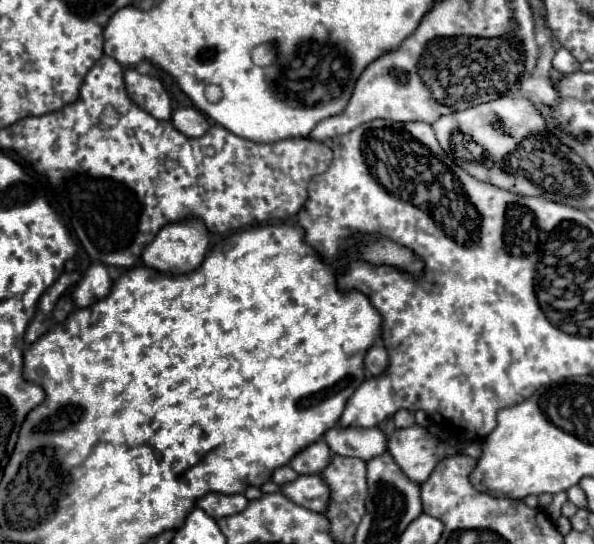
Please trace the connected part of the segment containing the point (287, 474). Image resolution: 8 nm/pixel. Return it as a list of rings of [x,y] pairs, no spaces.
[[[283,465],[283,467],[279,467],[279,469],[273,473],[273,481],[279,483],[279,485],[291,483],[291,481],[295,481],[297,477],[299,477],[299,475],[297,475],[289,465]]]

